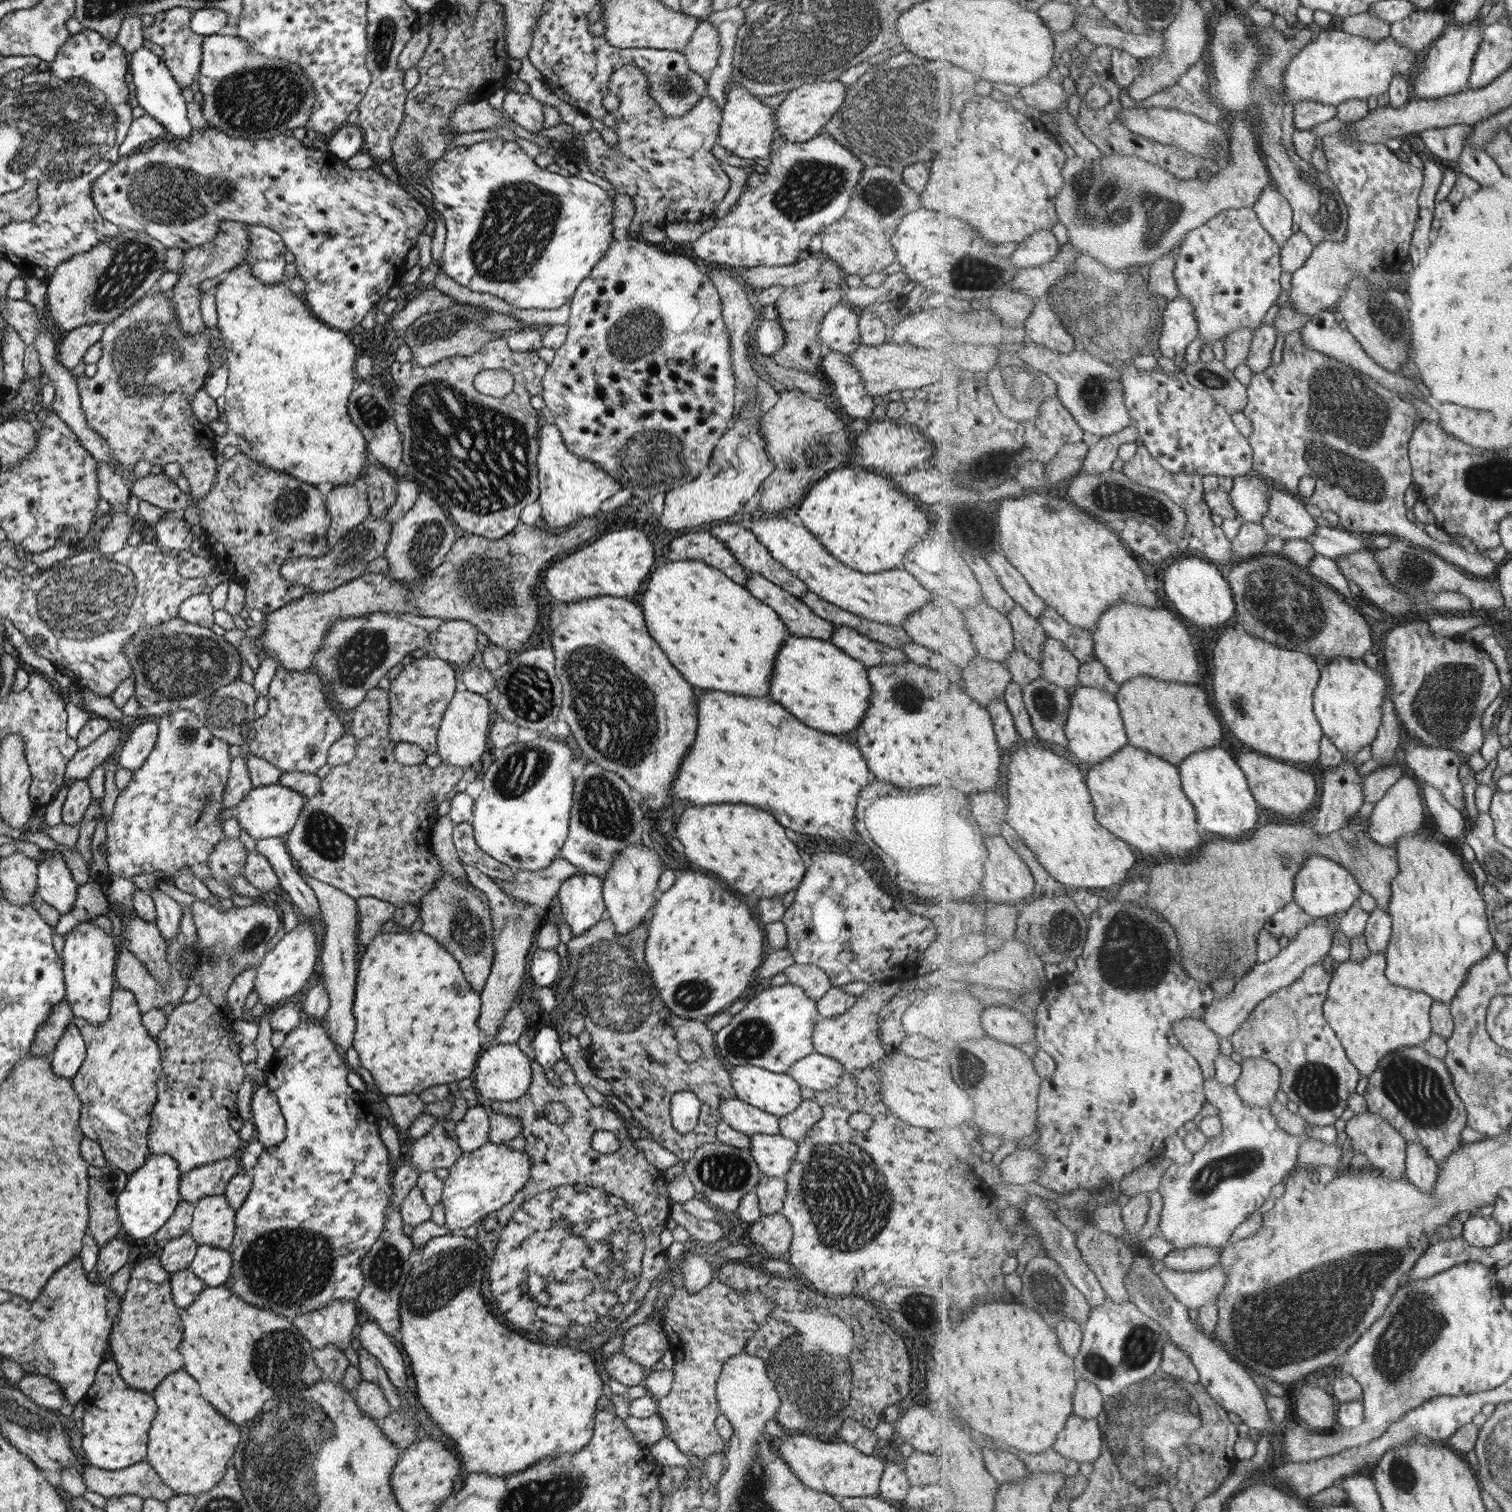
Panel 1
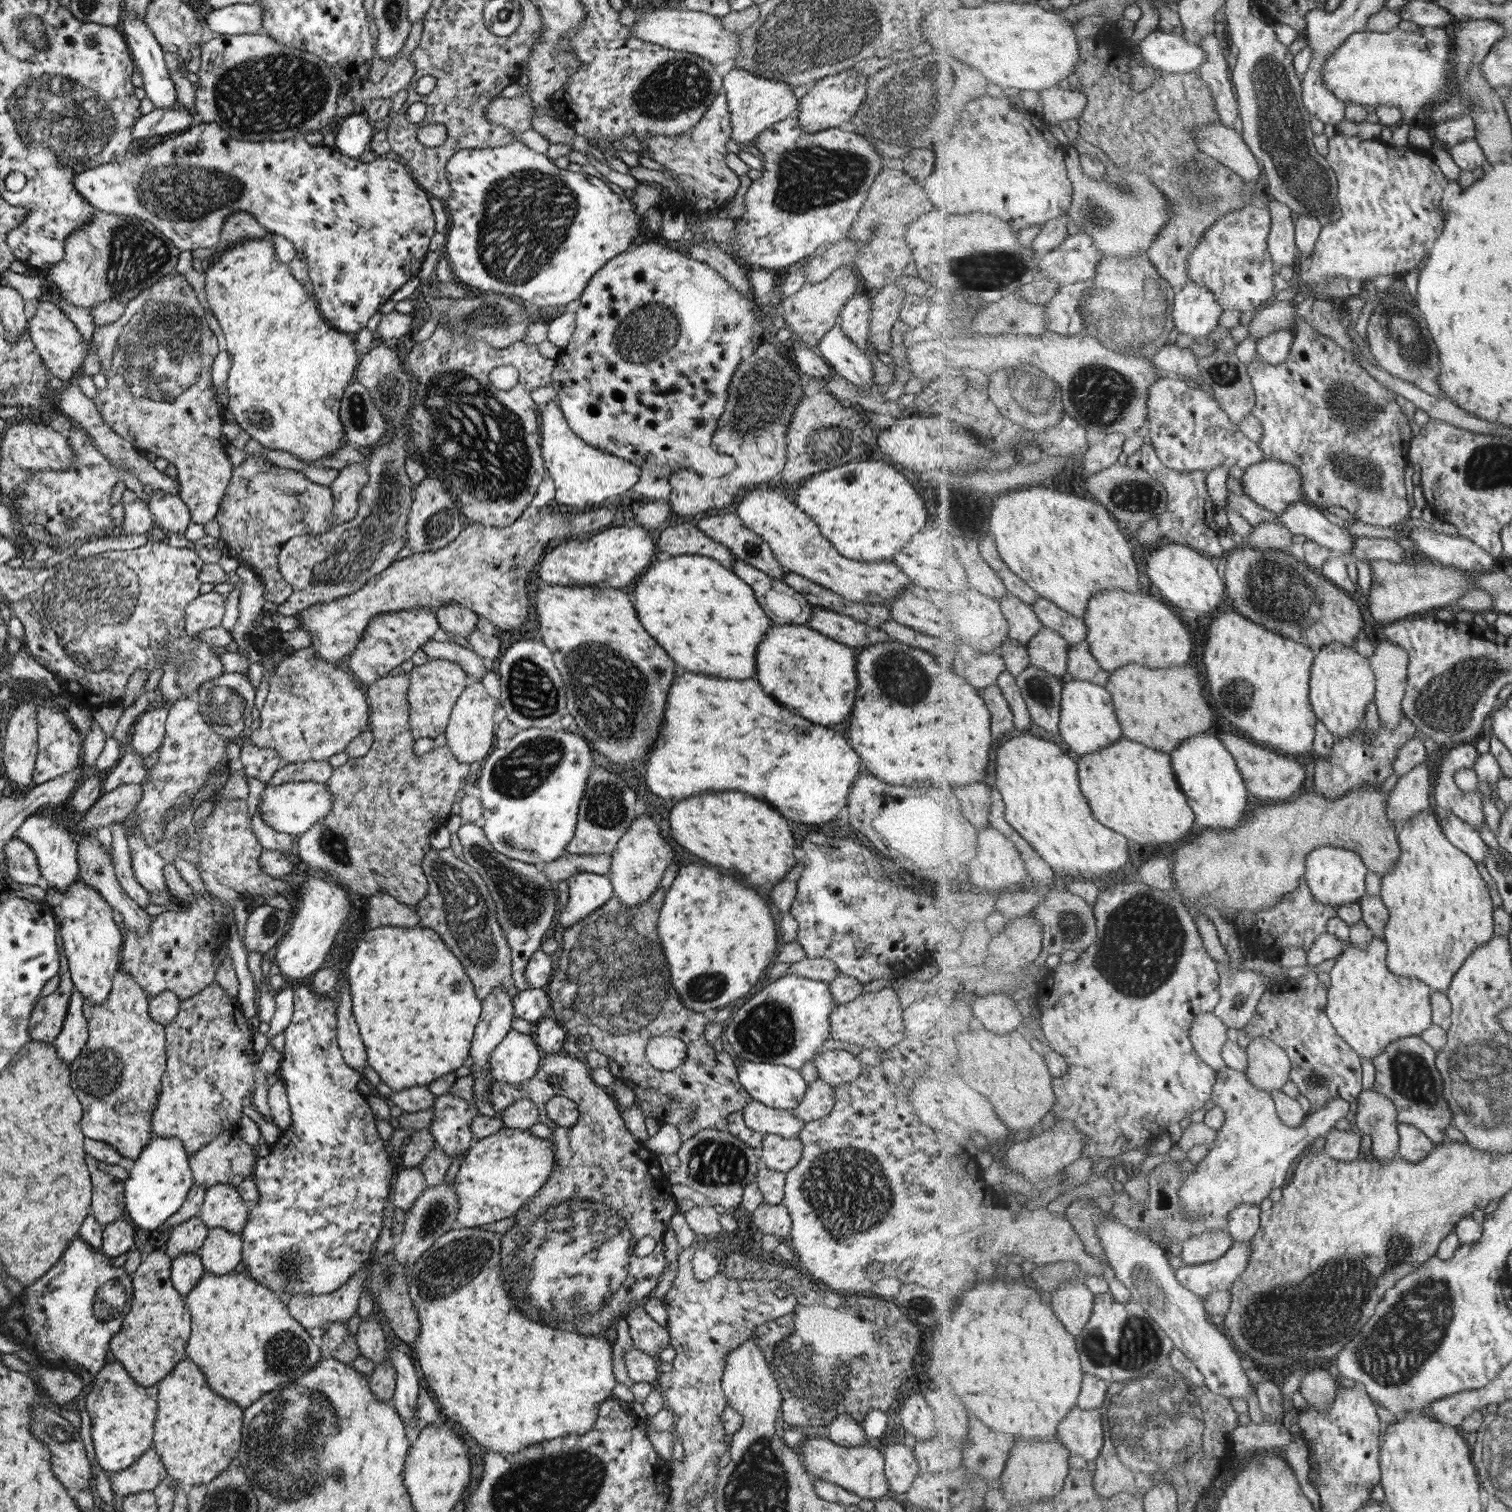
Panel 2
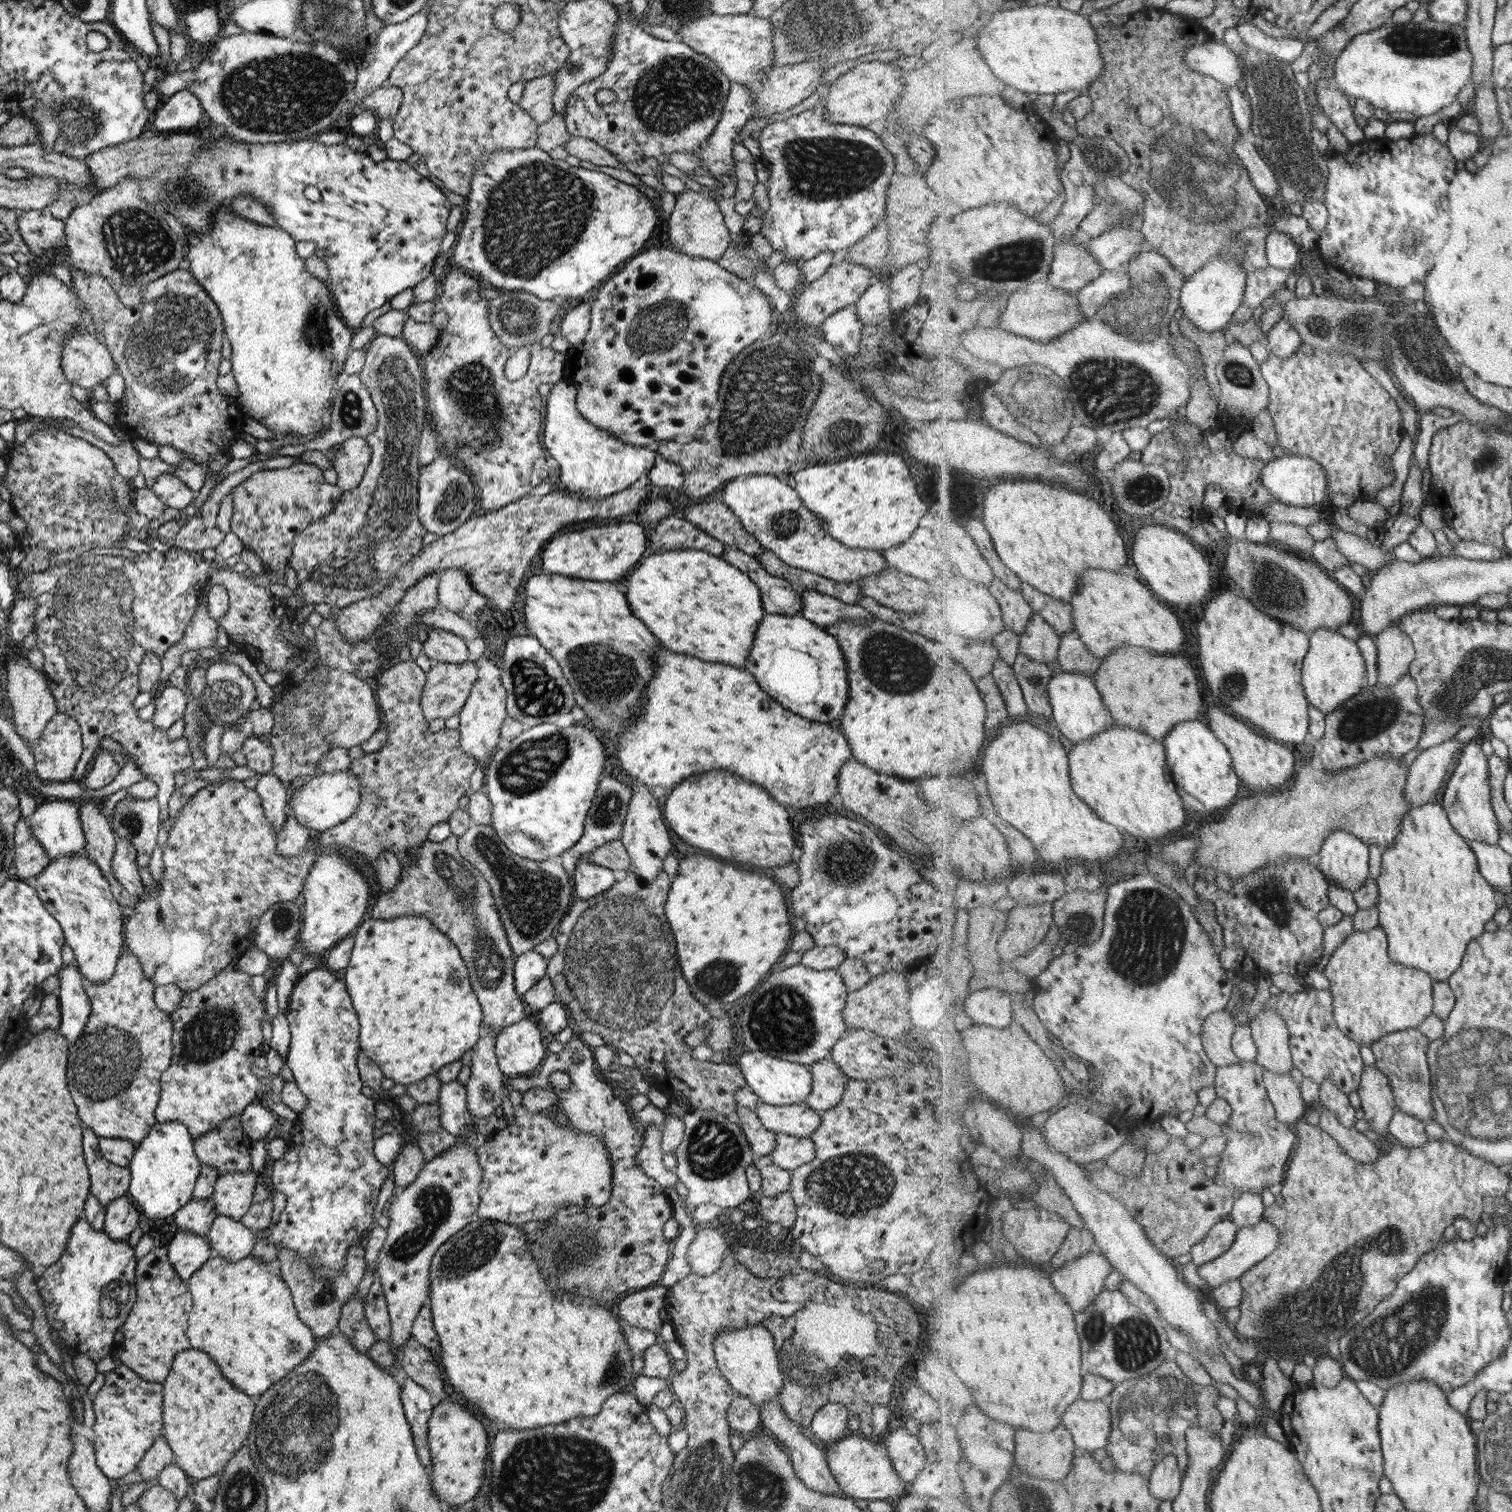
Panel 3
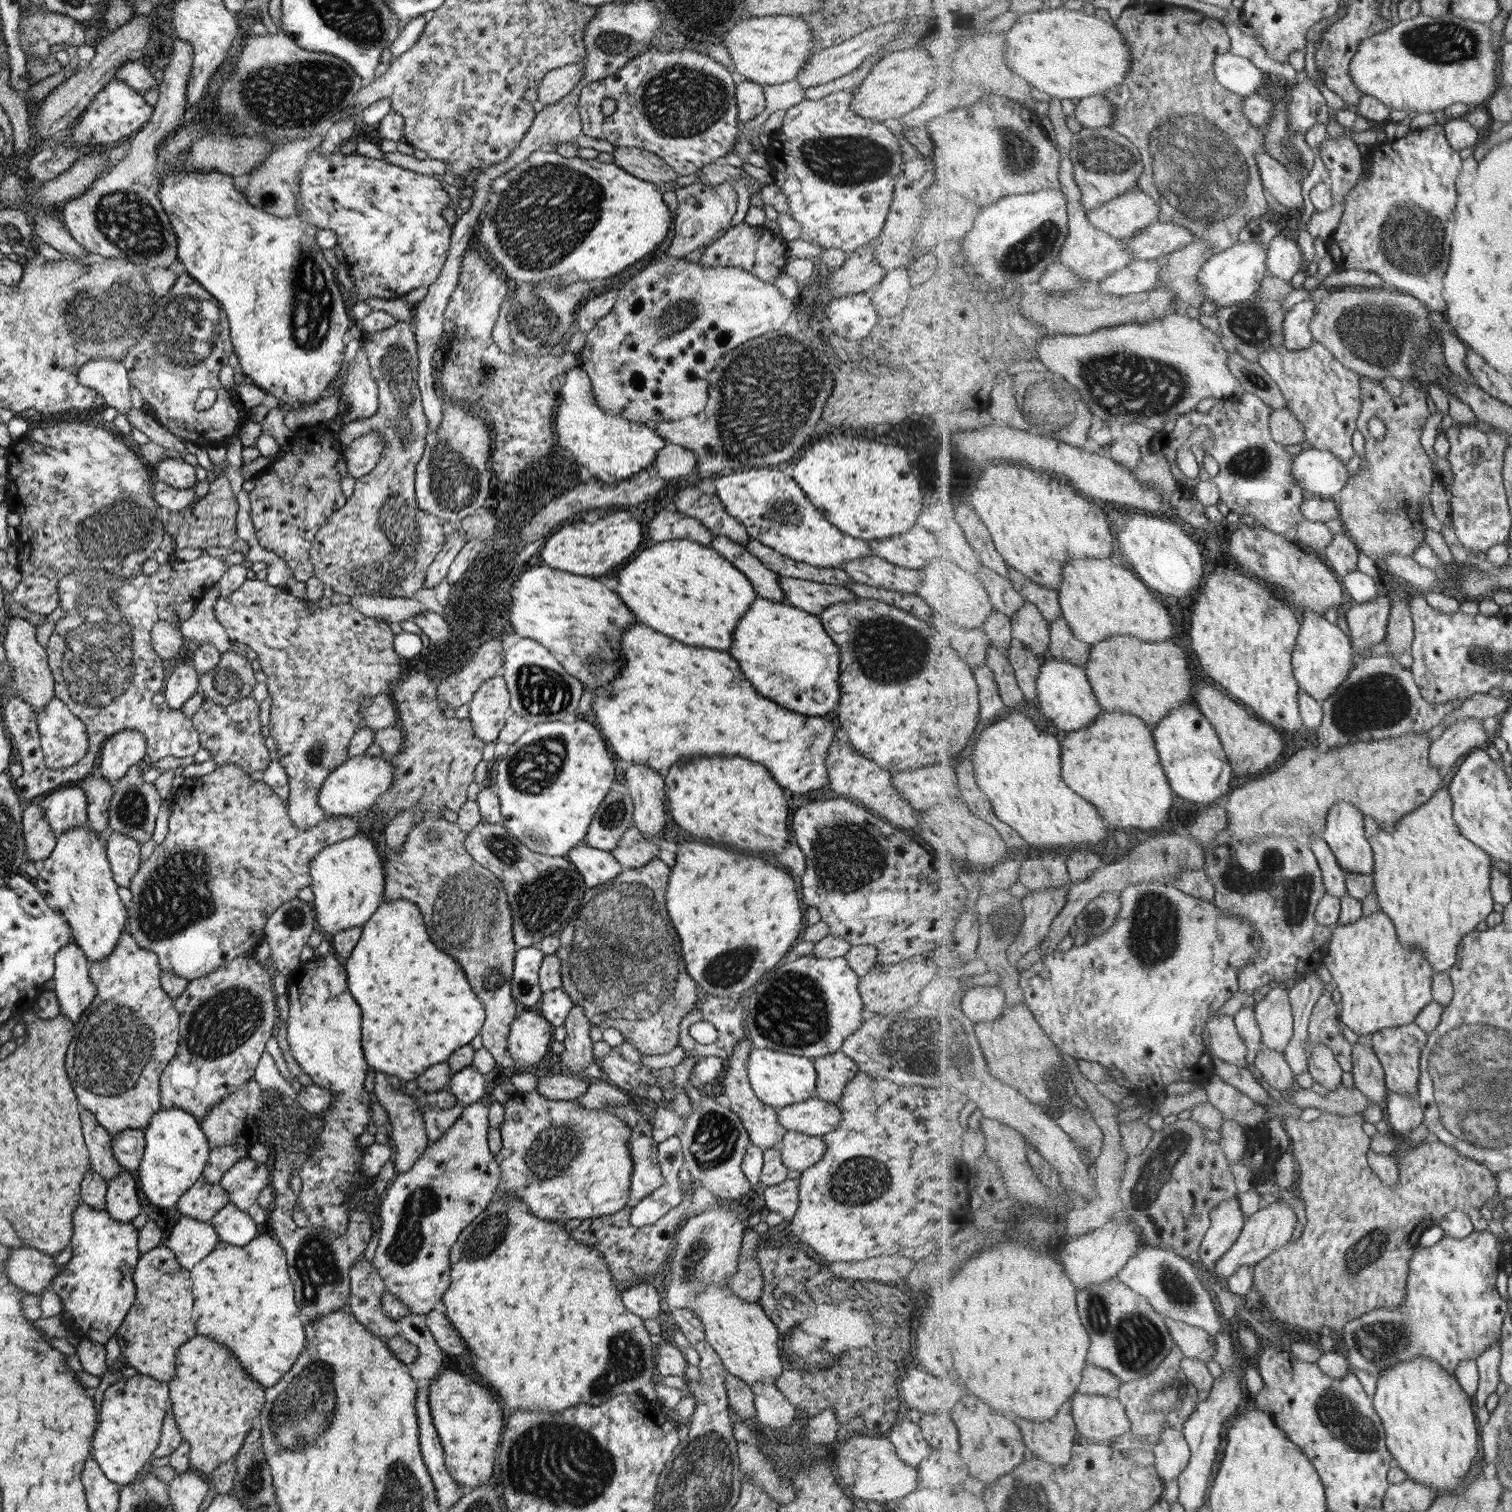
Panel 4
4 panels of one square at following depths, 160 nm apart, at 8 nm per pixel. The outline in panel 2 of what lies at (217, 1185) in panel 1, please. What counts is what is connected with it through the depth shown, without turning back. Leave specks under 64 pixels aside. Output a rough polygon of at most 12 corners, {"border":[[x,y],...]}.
{"border":[[231,1127],[188,1156],[195,1184],[236,1187],[254,1147]]}

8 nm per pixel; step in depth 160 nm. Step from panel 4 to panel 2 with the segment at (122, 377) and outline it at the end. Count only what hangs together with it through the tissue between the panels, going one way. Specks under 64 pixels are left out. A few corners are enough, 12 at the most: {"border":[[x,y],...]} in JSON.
{"border":[[50,301],[26,329],[49,375],[81,372],[87,344]]}

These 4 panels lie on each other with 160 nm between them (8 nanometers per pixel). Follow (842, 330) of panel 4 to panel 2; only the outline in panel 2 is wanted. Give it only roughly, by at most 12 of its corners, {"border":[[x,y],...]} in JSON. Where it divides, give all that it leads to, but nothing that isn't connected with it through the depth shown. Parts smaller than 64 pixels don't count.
{"border":[[827,329],[817,351],[832,374],[867,389],[869,359],[843,334]]}

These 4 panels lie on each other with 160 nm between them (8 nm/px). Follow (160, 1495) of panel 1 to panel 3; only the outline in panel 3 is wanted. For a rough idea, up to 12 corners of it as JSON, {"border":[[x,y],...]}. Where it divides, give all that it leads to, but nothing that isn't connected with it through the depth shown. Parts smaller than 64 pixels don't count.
{"border":[[160,1434],[145,1451],[132,1478],[149,1481],[172,1462]]}

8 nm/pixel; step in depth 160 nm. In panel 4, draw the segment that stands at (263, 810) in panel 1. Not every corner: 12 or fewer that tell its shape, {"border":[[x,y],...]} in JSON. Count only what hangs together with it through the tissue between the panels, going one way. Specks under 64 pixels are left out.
{"border":[[382,753],[348,758],[320,785],[324,817],[369,809],[392,783]]}

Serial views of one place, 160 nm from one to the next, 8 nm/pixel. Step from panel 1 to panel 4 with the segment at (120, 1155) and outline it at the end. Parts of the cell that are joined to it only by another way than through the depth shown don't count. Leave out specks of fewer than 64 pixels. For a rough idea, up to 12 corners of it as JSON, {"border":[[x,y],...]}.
{"border":[[128,932],[88,961],[65,1072],[109,1133],[143,1130],[178,1015]]}

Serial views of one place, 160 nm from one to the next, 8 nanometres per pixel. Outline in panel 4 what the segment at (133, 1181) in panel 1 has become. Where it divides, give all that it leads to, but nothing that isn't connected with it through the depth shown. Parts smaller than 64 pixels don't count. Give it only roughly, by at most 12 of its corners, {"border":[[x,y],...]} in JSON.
{"border":[[181,1109],[150,1116],[137,1182],[171,1208],[202,1176],[209,1144]]}

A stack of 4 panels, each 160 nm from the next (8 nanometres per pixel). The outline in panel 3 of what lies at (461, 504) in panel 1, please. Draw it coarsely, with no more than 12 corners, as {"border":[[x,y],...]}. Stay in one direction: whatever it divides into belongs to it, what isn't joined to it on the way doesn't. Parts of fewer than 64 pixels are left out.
{"border":[[450,269],[449,319],[420,356],[443,450],[476,512],[546,480],[544,399],[567,355],[528,344],[526,373],[487,322],[485,285]]}

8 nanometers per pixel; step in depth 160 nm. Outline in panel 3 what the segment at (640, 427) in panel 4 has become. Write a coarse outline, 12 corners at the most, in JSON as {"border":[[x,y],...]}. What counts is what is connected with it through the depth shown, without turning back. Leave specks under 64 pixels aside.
{"border":[[576,388],[544,399],[541,443],[583,497],[625,490],[656,451],[594,427]]}

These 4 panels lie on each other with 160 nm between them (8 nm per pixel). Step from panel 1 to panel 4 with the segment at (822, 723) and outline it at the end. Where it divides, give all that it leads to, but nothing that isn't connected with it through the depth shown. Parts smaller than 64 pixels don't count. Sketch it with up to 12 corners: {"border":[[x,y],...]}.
{"border":[[756,597],[731,658],[767,700],[822,717],[839,653],[817,616]]}

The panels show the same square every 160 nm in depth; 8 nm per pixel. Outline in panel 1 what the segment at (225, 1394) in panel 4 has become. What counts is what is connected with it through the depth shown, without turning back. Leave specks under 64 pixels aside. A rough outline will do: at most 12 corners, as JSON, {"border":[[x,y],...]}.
{"border":[[177,1370],[143,1460],[175,1495],[224,1475],[239,1428]]}

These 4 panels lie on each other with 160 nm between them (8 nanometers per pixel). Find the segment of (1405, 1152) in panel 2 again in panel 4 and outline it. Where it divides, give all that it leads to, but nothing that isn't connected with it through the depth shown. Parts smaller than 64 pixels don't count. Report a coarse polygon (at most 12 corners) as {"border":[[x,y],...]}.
{"border":[[1389,1091],[1384,1107],[1394,1135],[1424,1122],[1415,1096]]}

